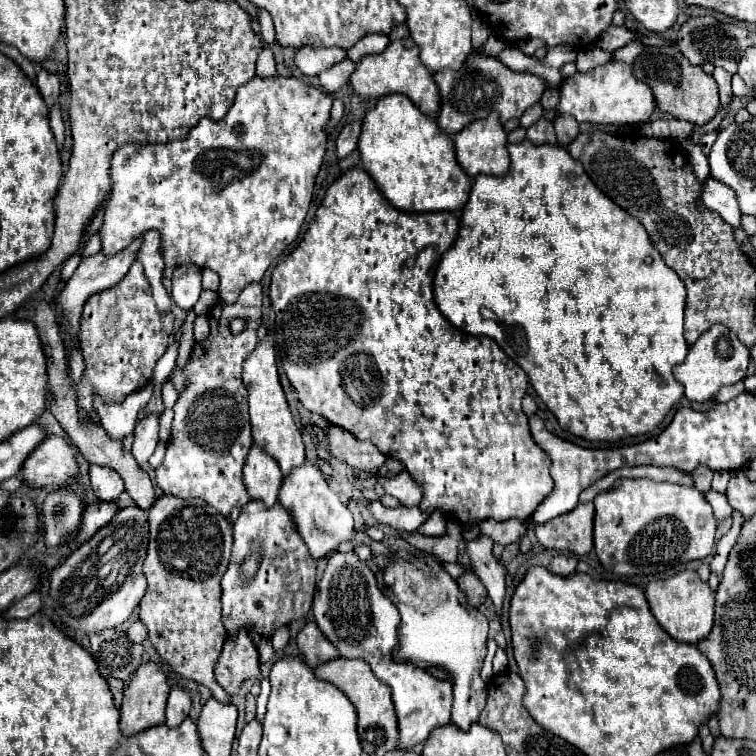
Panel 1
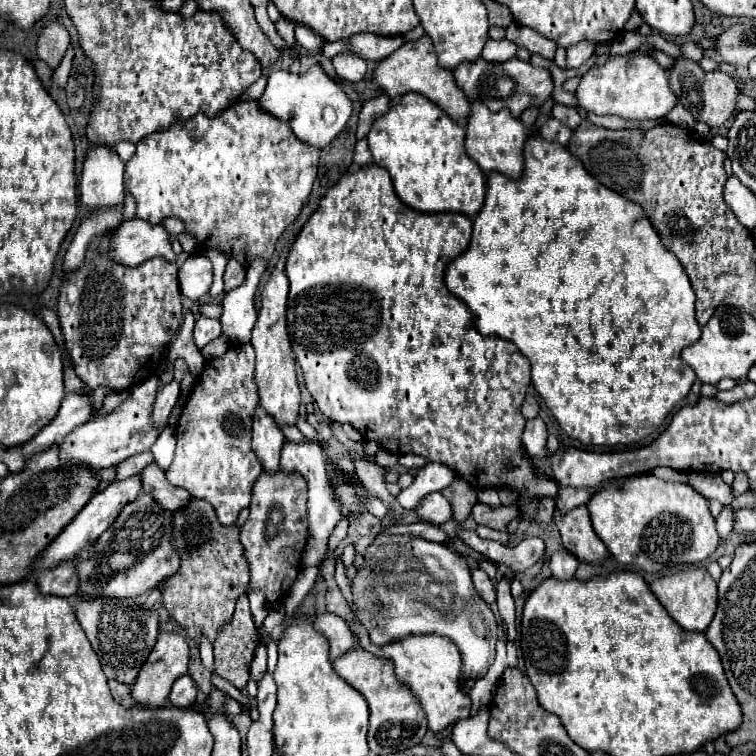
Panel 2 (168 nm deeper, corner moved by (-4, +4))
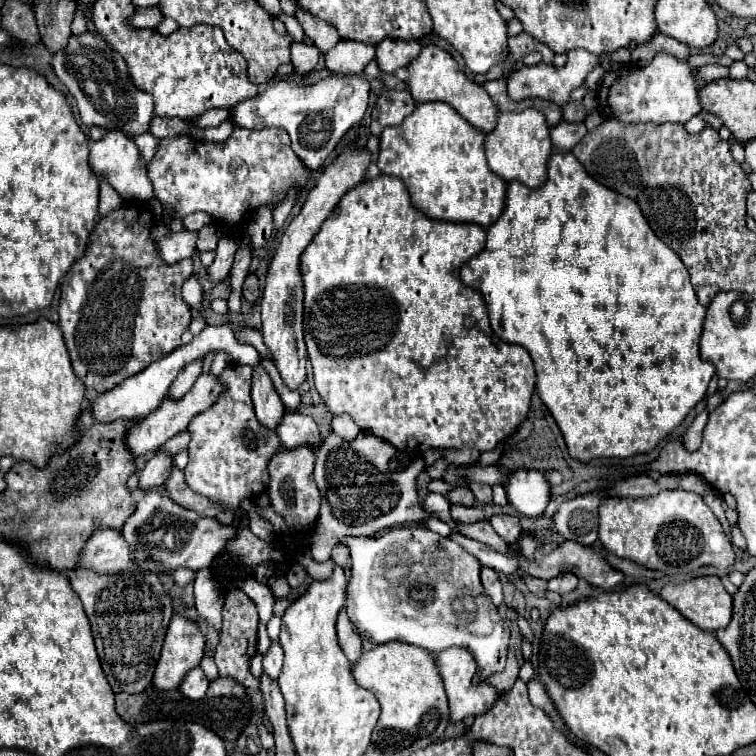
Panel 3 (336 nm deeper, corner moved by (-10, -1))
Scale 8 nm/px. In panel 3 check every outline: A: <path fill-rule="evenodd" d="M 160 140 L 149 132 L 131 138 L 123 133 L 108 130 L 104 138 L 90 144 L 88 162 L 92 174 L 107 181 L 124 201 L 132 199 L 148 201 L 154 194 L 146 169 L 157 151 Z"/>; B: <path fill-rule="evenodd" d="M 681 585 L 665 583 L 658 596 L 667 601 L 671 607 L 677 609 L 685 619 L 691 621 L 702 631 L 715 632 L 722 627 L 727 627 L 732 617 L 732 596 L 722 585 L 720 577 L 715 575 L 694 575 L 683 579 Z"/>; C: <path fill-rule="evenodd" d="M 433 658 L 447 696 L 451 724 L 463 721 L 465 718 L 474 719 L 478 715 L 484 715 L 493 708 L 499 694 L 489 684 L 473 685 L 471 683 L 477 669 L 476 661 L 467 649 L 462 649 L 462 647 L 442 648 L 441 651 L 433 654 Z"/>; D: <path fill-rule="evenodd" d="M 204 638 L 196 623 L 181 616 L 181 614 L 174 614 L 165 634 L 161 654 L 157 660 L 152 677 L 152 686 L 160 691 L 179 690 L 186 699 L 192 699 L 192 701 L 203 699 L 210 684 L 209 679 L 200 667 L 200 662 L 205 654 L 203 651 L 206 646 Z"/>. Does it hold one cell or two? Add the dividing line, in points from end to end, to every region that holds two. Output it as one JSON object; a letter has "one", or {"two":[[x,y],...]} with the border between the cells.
{"A":{"two":[[133,138],[132,140],[139,151],[139,159],[146,164]]},"B":"one","C":"one","D":{"two":[[199,666],[195,666],[182,679],[178,689]]}}

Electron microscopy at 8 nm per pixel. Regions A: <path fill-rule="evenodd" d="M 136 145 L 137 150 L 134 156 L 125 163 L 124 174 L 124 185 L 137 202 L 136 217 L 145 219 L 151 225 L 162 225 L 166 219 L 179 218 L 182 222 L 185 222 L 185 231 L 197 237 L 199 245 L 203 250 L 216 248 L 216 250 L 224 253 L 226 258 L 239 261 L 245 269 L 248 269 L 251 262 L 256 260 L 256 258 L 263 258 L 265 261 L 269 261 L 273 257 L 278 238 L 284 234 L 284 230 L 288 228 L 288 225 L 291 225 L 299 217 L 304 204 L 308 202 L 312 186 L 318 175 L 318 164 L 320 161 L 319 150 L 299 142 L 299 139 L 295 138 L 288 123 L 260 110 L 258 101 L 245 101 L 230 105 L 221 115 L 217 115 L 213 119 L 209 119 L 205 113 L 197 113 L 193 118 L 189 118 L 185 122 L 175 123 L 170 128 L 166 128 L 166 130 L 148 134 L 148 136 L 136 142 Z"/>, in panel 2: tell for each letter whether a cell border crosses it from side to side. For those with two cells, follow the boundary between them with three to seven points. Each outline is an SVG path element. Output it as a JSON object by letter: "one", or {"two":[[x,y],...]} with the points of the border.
{"A":"one"}

